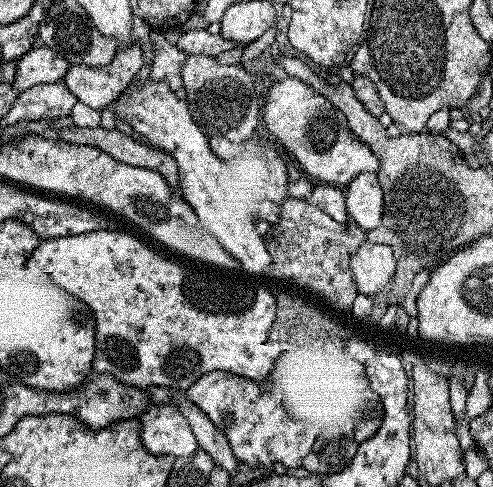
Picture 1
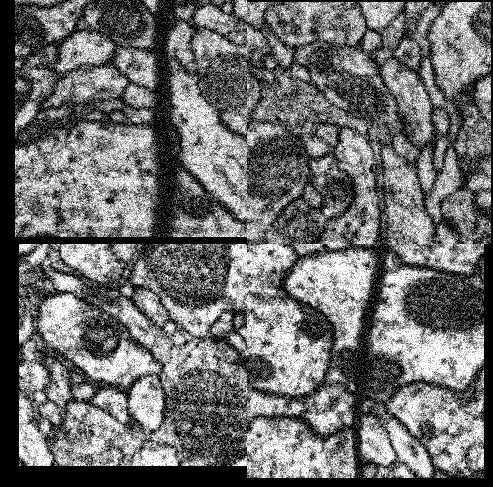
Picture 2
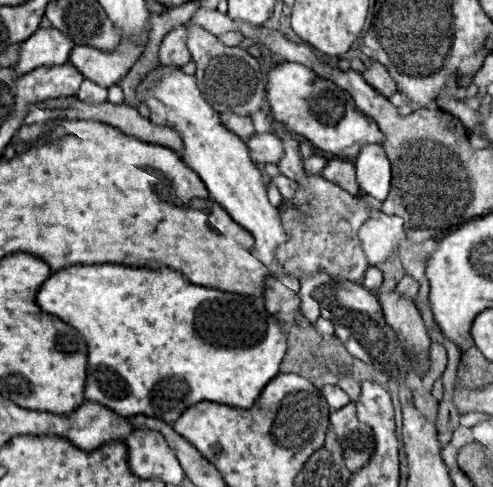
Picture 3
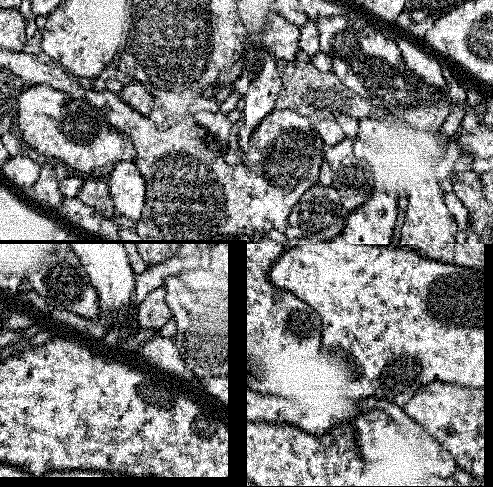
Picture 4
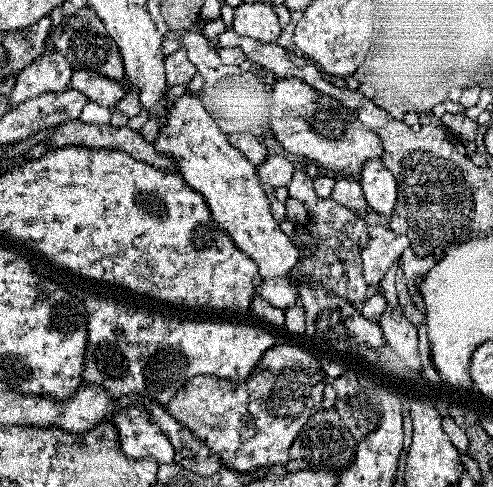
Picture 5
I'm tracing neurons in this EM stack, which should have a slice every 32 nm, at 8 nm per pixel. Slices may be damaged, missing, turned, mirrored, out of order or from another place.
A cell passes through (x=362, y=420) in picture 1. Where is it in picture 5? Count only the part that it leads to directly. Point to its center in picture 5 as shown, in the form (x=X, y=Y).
(x=361, y=409)

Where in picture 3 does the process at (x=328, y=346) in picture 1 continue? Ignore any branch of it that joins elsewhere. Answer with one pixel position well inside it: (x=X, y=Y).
(x=353, y=387)

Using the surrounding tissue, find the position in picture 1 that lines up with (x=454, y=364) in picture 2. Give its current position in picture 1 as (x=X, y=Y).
(x=250, y=355)

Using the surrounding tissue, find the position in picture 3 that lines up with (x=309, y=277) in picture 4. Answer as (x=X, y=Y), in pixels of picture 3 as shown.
(x=75, y=300)

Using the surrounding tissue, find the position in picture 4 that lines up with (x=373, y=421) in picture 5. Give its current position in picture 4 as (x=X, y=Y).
(x=368, y=193)

